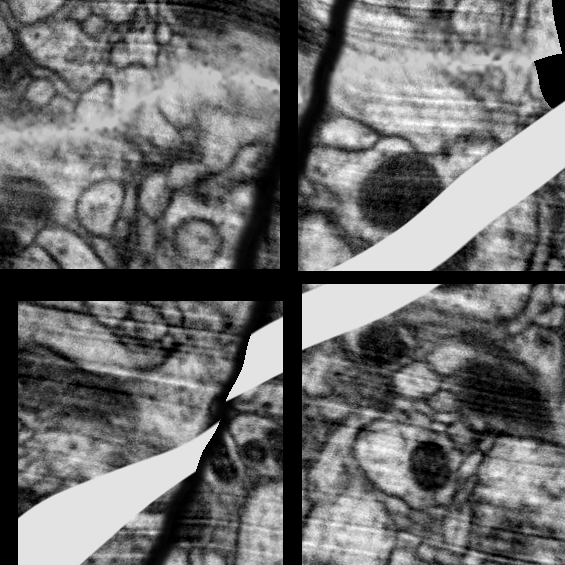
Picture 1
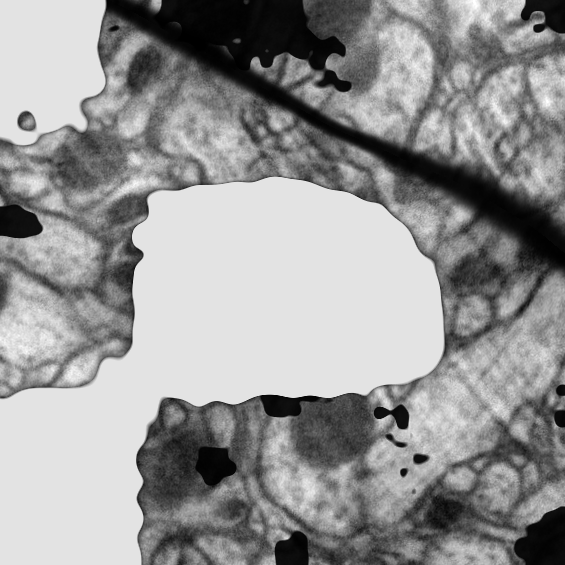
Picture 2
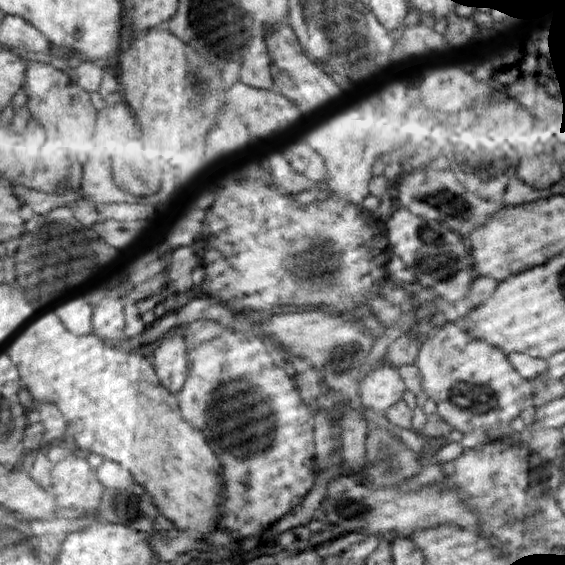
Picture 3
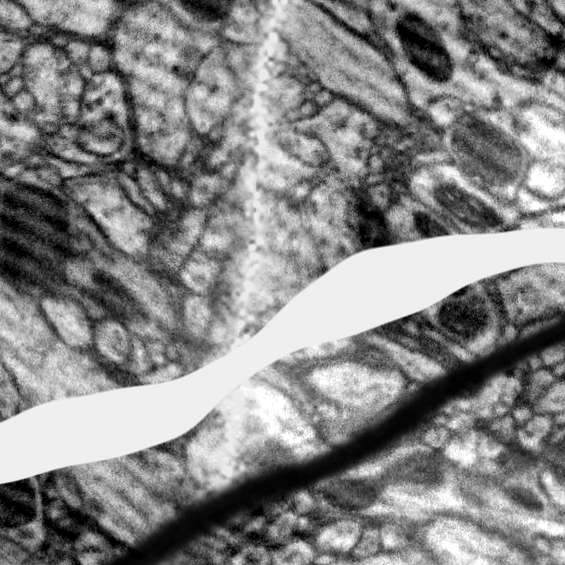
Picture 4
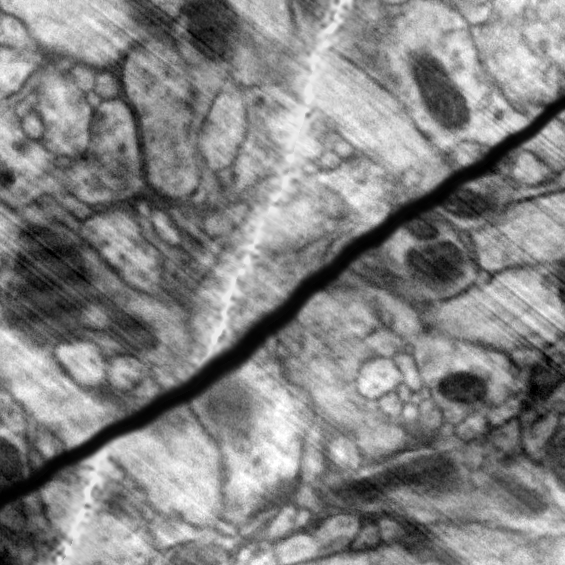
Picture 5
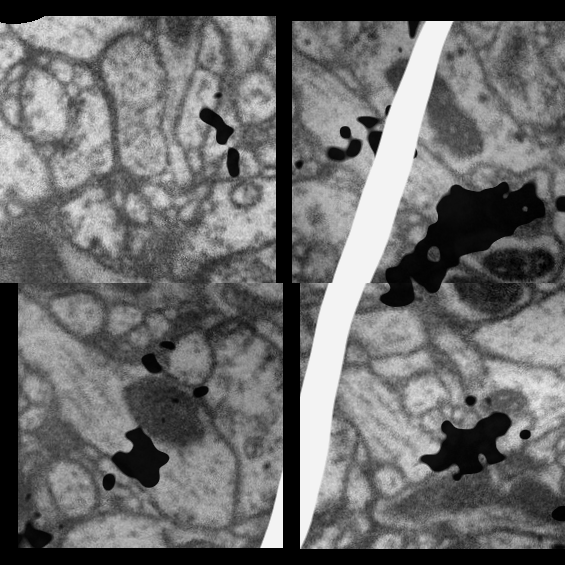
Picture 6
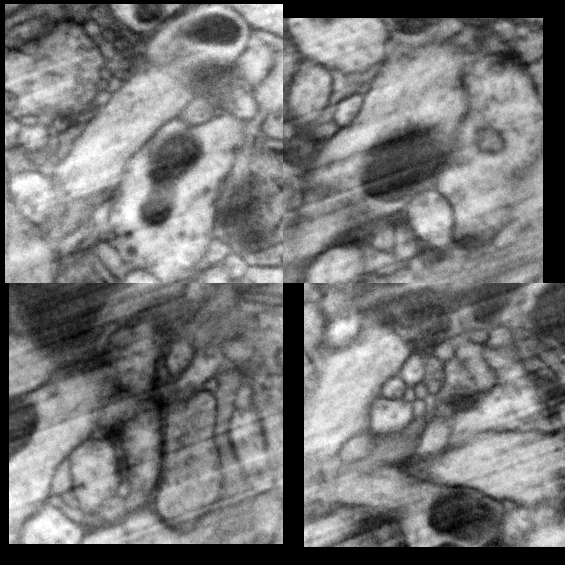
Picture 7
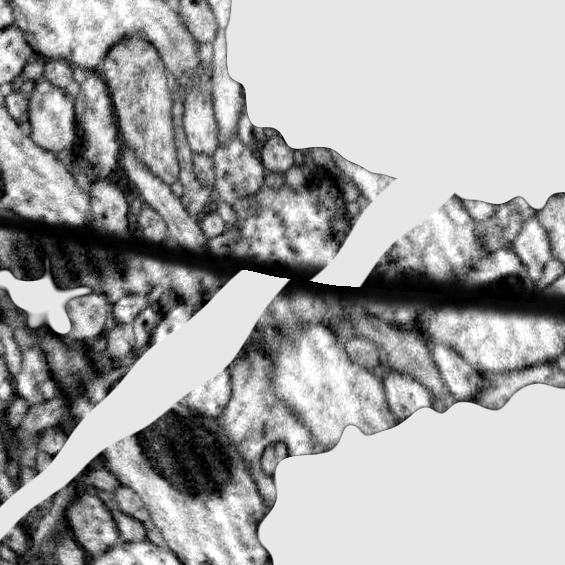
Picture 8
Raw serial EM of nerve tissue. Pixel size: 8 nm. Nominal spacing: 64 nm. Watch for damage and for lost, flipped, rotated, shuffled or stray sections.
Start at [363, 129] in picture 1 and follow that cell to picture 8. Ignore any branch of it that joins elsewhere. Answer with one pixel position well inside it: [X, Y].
[207, 389]

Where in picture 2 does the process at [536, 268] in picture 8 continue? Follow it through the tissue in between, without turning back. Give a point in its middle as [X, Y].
[23, 186]

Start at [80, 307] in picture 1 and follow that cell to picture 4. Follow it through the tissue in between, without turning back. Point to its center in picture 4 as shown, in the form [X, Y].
[240, 27]

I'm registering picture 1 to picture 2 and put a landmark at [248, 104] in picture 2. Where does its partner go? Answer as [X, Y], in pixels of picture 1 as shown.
[148, 359]

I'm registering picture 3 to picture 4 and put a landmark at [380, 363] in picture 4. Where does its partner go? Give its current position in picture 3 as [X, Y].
[353, 309]

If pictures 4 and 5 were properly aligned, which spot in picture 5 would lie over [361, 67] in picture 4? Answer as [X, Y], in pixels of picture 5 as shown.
[381, 116]

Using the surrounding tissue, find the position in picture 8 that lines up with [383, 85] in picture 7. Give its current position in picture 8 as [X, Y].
[175, 531]

